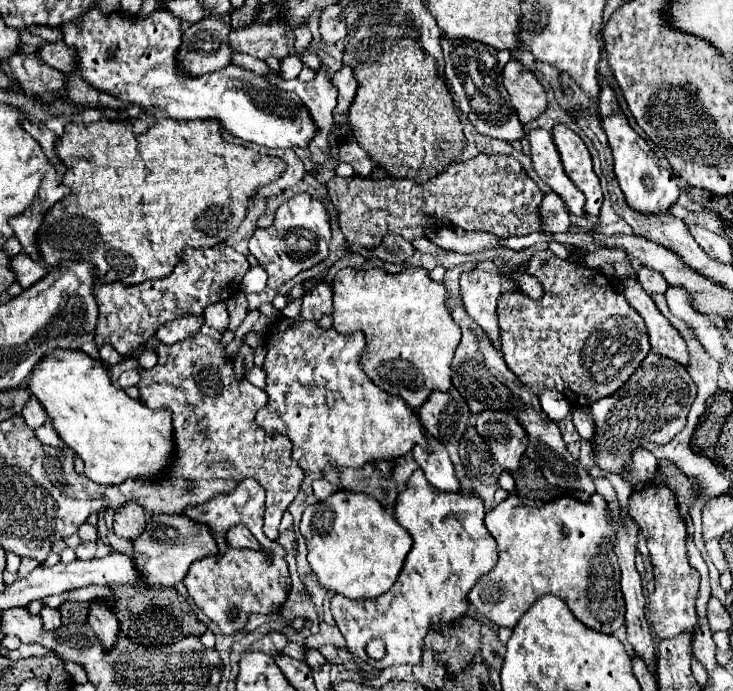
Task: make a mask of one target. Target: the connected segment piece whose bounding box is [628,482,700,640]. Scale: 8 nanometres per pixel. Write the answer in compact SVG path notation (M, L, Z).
M652 482L644 490L634 492L628 504L630 504L630 516L636 520L642 534L646 536L648 552L654 564L656 590L650 594L648 602L648 618L654 634L660 640L674 638L682 632L694 634L698 630L696 600L698 600L700 574L688 562L686 524L678 514L678 504L674 500L674 494L668 490L668 486L658 486Z

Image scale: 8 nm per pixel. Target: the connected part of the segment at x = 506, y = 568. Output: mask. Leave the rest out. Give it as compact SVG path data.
M592 494L588 502L578 502L570 496L561 495L536 508L524 506L524 500L518 496L508 496L504 502L486 512L484 524L498 544L498 562L492 572L476 582L468 600L498 628L514 628L530 606L544 594L562 598L584 626L602 634L614 634L624 624L624 598L618 588L618 560L614 560L614 528L610 528L610 520L606 516L604 496Z

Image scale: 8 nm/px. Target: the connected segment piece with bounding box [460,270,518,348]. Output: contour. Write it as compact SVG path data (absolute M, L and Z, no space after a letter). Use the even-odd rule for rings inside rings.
M484 270L464 272L460 276L460 296L468 316L486 332L494 348L502 346L496 300L502 292L514 290L518 284L506 280L502 274L490 274Z

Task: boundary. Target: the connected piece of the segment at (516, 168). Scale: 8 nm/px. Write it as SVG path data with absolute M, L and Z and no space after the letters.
M478 154L468 162L450 164L440 176L434 176L426 184L392 178L374 182L372 178L360 176L334 176L326 186L338 210L338 222L346 242L366 250L374 250L382 236L390 232L414 242L428 238L426 230L434 228L484 230L500 238L524 236L542 228L540 202L544 194L512 156Z

